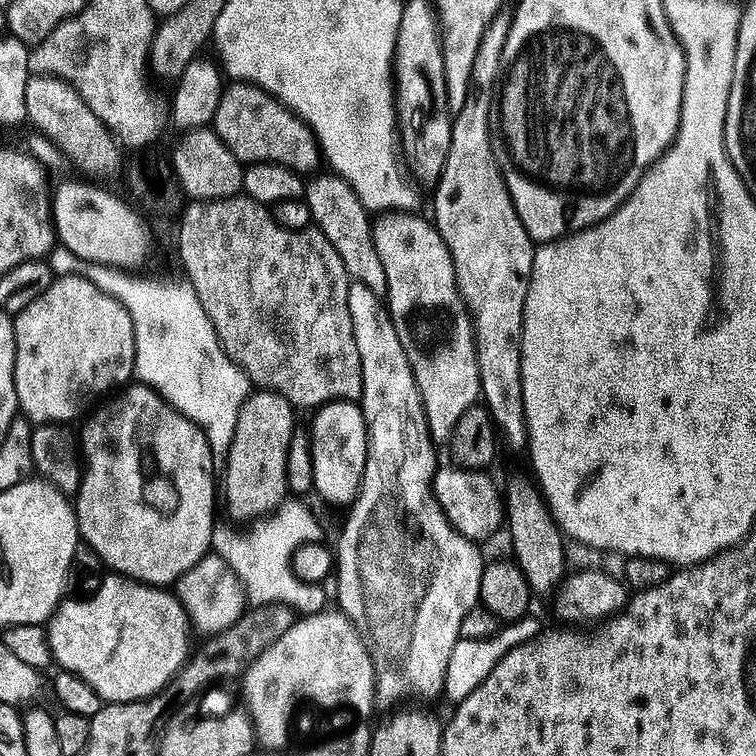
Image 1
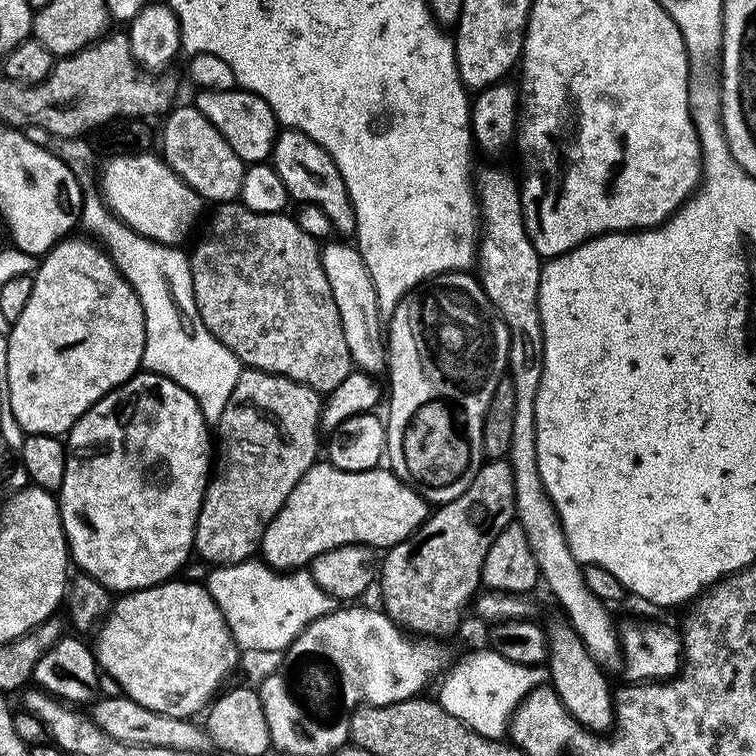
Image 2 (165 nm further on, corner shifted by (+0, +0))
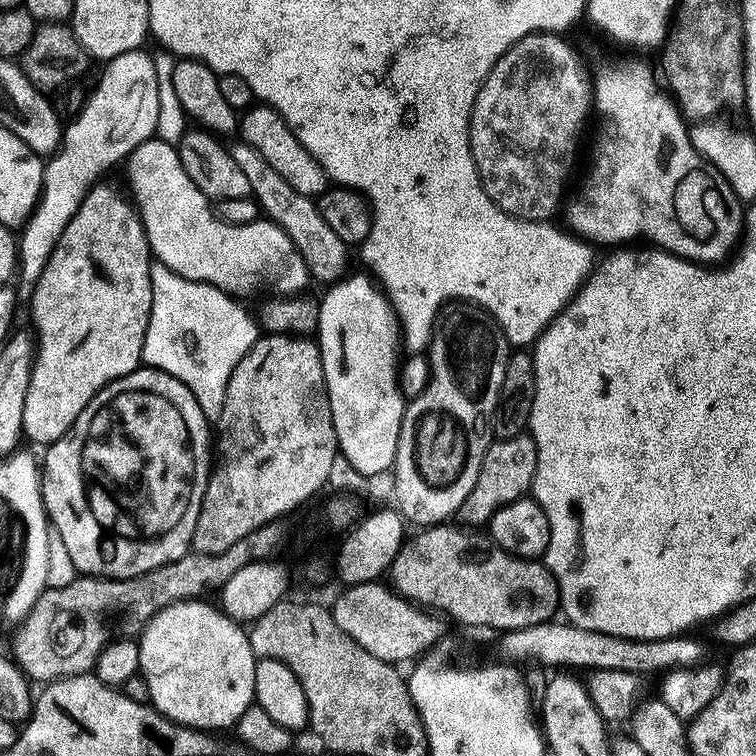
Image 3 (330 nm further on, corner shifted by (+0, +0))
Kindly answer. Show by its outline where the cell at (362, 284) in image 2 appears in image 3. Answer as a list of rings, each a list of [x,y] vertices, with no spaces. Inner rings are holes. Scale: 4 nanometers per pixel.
[[[236,142],[236,145],[231,145],[230,151],[234,162],[238,162],[242,174],[246,174],[247,180],[250,181],[252,196],[260,205],[263,215],[279,228],[283,228],[290,242],[294,242],[296,251],[302,254],[306,262],[311,279],[321,280],[324,286],[339,284],[350,272],[348,268],[350,248],[322,219],[316,200],[306,194],[298,194],[298,190],[294,190],[290,182],[286,182],[286,178],[278,174],[278,170],[272,169],[270,162],[266,162],[266,158],[262,158],[262,154],[258,154],[258,150],[254,150],[248,144]]]

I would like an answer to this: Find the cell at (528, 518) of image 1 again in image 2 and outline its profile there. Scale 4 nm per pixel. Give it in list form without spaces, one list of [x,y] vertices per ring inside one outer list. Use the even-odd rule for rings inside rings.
[[[567,623],[556,624],[547,629],[548,659],[546,668],[552,671],[551,687],[556,689],[556,696],[566,706],[566,710],[583,728],[597,734],[608,734],[616,723],[616,701],[614,688],[608,685],[604,677],[605,669],[594,662],[587,652],[582,638]]]

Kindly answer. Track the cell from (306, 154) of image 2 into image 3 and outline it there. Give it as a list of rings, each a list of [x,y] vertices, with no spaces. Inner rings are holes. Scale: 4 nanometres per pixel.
[[[253,106],[247,109],[243,113],[238,136],[243,143],[258,150],[258,154],[262,154],[262,158],[266,158],[272,169],[278,170],[278,174],[282,174],[282,178],[286,178],[286,182],[290,182],[290,186],[298,190],[298,194],[319,198],[323,192],[328,191],[330,181],[326,170],[313,158],[310,150],[306,150],[306,146],[298,142],[288,123],[273,108]]]

